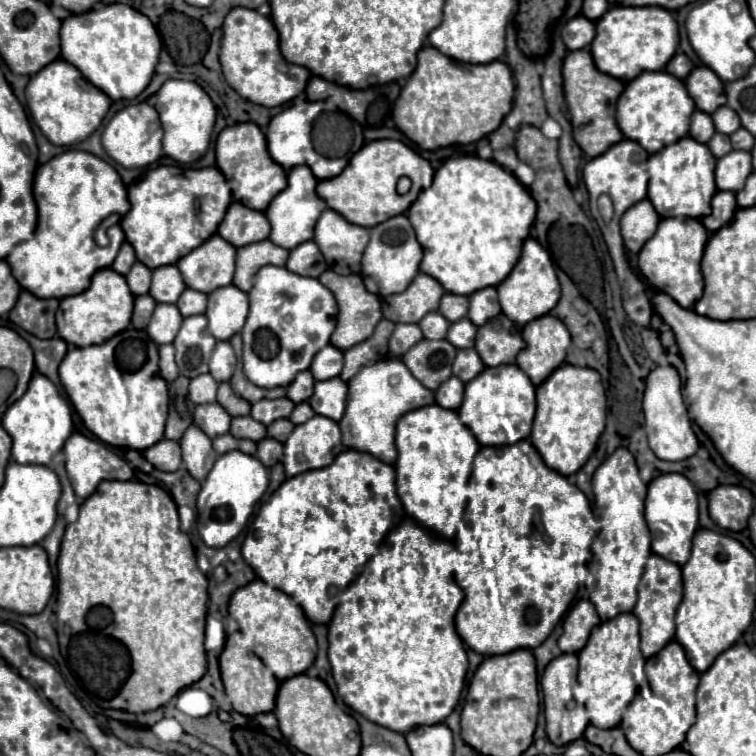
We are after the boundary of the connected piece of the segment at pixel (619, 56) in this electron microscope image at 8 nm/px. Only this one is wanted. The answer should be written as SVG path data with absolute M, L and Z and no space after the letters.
M612 6L596 22L596 38L590 52L598 70L622 82L636 78L646 70L662 70L678 48L678 26L672 14L660 6Z

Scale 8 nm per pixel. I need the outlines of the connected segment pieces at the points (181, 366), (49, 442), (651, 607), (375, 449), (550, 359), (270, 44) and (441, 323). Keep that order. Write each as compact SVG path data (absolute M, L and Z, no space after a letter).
M204 314L184 318L182 328L174 338L176 364L180 374L188 378L196 378L198 374L208 372L208 362L214 346L216 346L216 338L206 330Z
M36 372L26 394L2 416L2 426L12 438L12 458L18 464L48 464L72 434L72 410L58 388L44 374Z
M652 554L646 562L646 570L638 586L638 602L634 606L634 616L640 620L640 650L644 658L654 656L658 650L662 650L662 646L666 646L666 642L674 638L674 614L680 600L682 600L680 566L658 554Z
M380 360L372 366L364 366L348 382L348 404L342 416L340 430L342 442L358 452L368 452L386 464L396 462L394 450L394 426L398 418L418 406L428 406L434 402L434 392L426 390L412 374L406 370L402 360Z
M546 314L528 322L522 330L522 338L524 348L516 364L530 376L532 384L538 386L564 362L570 334L558 318Z
M234 8L224 20L224 36L220 50L220 64L226 82L246 100L262 106L280 106L294 100L306 90L310 70L298 64L290 64L282 58L278 46L278 32L268 16L250 8Z
M438 312L426 314L418 324L420 324L424 336L430 338L430 340L444 338L444 336L446 336L446 330L448 330L448 326L450 326L450 322L446 322L446 318L442 318L442 314L438 314Z

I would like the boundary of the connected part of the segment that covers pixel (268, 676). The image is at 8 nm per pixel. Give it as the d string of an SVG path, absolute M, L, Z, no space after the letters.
M230 634L226 638L224 650L220 654L220 672L222 672L222 682L226 688L226 694L232 702L232 708L244 716L256 716L260 712L270 712L274 710L276 702L276 692L278 692L278 678L274 678L274 672L262 664L258 656L248 652L246 648L240 646L240 634Z

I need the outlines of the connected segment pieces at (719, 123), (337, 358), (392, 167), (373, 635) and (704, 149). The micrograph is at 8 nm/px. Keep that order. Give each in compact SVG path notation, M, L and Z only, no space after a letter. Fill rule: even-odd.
M720 106L712 114L712 120L714 120L716 132L722 132L722 134L732 134L740 128L740 118L738 114L734 114L734 110L730 110L730 106Z
M328 344L314 356L310 372L314 374L316 380L326 380L326 378L338 376L340 370L342 370L342 364L344 364L342 350Z
M372 140L364 144L358 154L354 154L350 166L346 166L346 170L338 178L318 182L316 192L332 210L340 212L348 222L372 228L386 218L404 214L416 200L420 190L431 186L434 170L430 167L422 169L422 163L429 162L400 140ZM400 176L408 176L412 180L412 188L404 196L396 192L396 182Z
M408 518L382 540L368 568L344 590L342 602L328 624L328 660L344 704L370 722L394 732L408 732L412 726L444 722L459 703L468 658L464 642L454 628L454 616L464 598L462 588L454 582L456 554L458 550L454 550L450 540L438 538L438 534Z
M686 136L678 142L666 146L648 160L648 200L654 204L662 218L684 216L684 218L704 218L710 214L710 200L716 192L714 186L714 166L716 158L710 154L708 146L694 142Z

